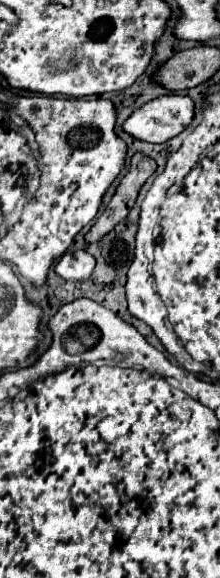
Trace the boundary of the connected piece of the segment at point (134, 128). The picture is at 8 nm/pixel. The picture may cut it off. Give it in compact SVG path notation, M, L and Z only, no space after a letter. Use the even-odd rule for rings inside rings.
M167 94L167 96L159 96L147 104L143 104L141 108L137 108L125 122L123 122L123 130L127 134L131 134L137 140L143 142L151 142L151 144L161 144L167 142L169 138L177 136L179 132L183 132L193 120L193 100L189 96L179 96L179 94Z

